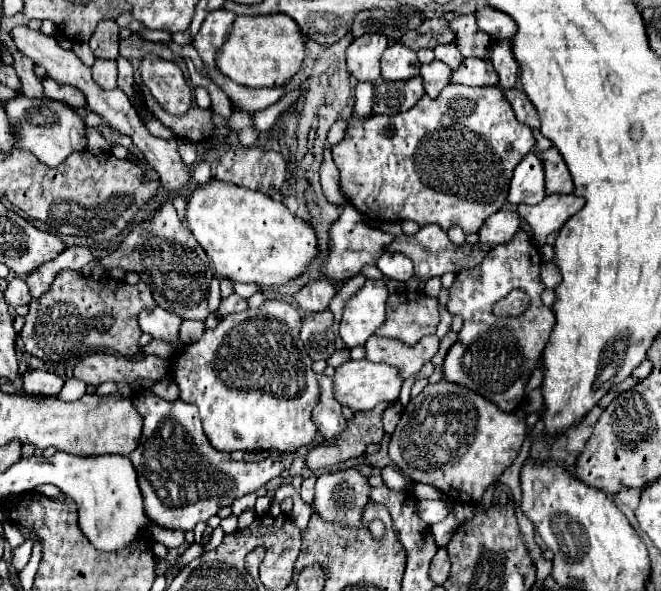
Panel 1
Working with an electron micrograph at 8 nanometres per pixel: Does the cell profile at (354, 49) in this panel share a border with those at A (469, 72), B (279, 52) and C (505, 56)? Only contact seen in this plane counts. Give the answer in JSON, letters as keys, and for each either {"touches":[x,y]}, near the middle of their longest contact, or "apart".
{"A":"apart","B":"apart","C":"apart"}

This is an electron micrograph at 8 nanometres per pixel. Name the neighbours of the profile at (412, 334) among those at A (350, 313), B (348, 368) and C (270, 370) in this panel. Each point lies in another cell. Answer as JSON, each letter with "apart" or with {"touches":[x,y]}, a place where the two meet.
{"A":{"touches":[385,313]},"B":"apart","C":"apart"}

